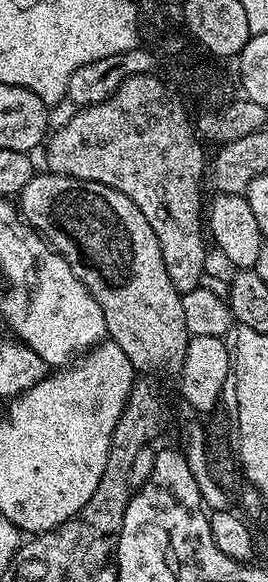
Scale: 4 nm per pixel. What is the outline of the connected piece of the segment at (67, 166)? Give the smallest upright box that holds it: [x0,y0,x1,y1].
[46,73,206,295]

